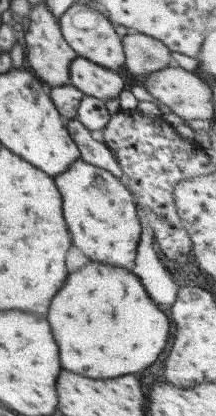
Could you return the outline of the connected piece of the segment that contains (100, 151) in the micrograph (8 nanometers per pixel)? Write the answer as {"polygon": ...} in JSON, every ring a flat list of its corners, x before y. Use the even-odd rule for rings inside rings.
{"polygon":[[75,119,65,121,65,128,75,143,82,161,105,169,114,177,120,177,121,169,112,151,104,143,94,140,90,131]]}

